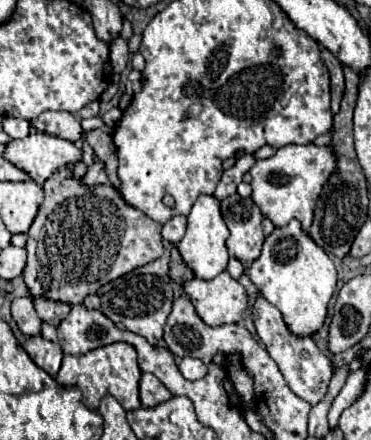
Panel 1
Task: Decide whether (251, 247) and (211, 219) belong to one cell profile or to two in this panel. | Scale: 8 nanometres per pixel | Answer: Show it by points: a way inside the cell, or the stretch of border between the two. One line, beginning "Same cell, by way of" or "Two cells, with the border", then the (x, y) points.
Two cells, with the border (220, 201), (220, 211), (230, 232), (230, 236), (226, 241), (230, 257)

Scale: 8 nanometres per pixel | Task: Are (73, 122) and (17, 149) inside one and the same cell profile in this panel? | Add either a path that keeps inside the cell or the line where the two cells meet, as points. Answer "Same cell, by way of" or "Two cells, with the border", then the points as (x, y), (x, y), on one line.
Two cells, with the border (32, 129), (38, 130), (39, 132), (46, 132), (47, 134), (52, 134), (58, 136), (59, 138), (70, 140), (71, 142), (75, 143)

